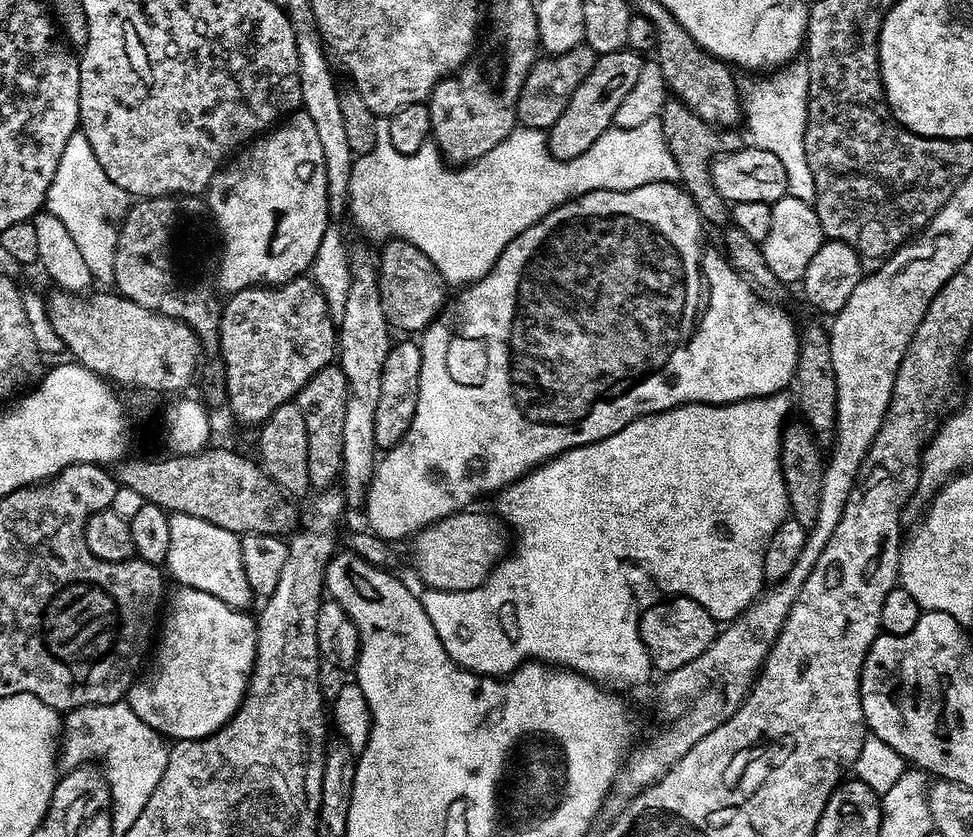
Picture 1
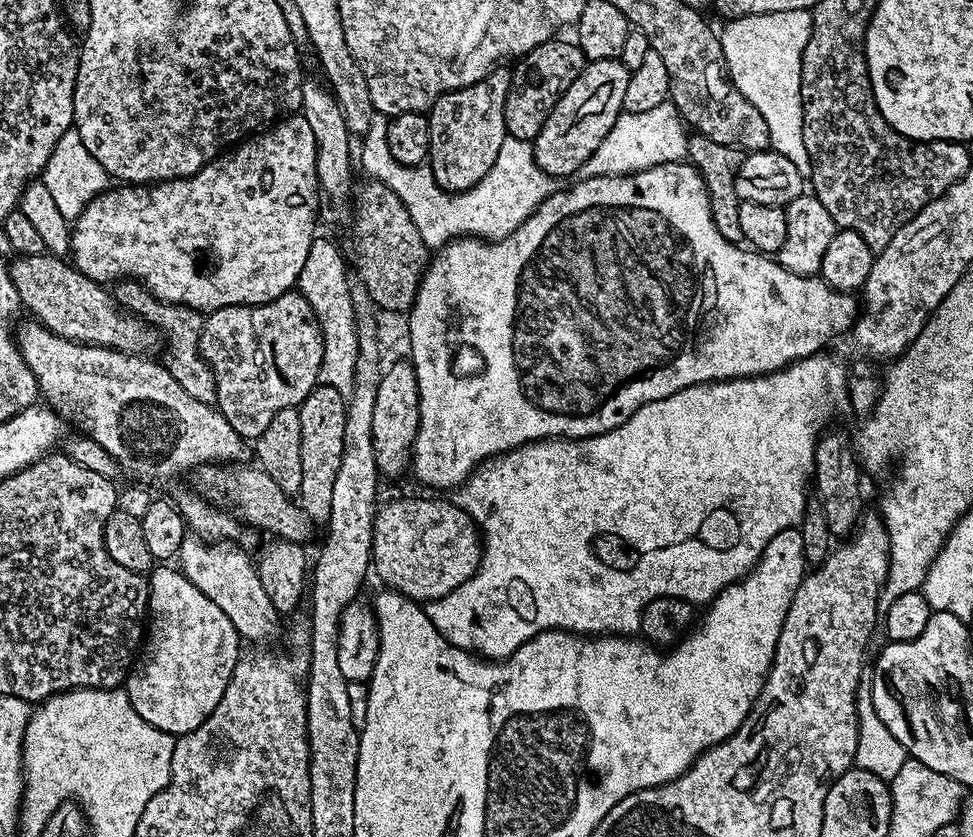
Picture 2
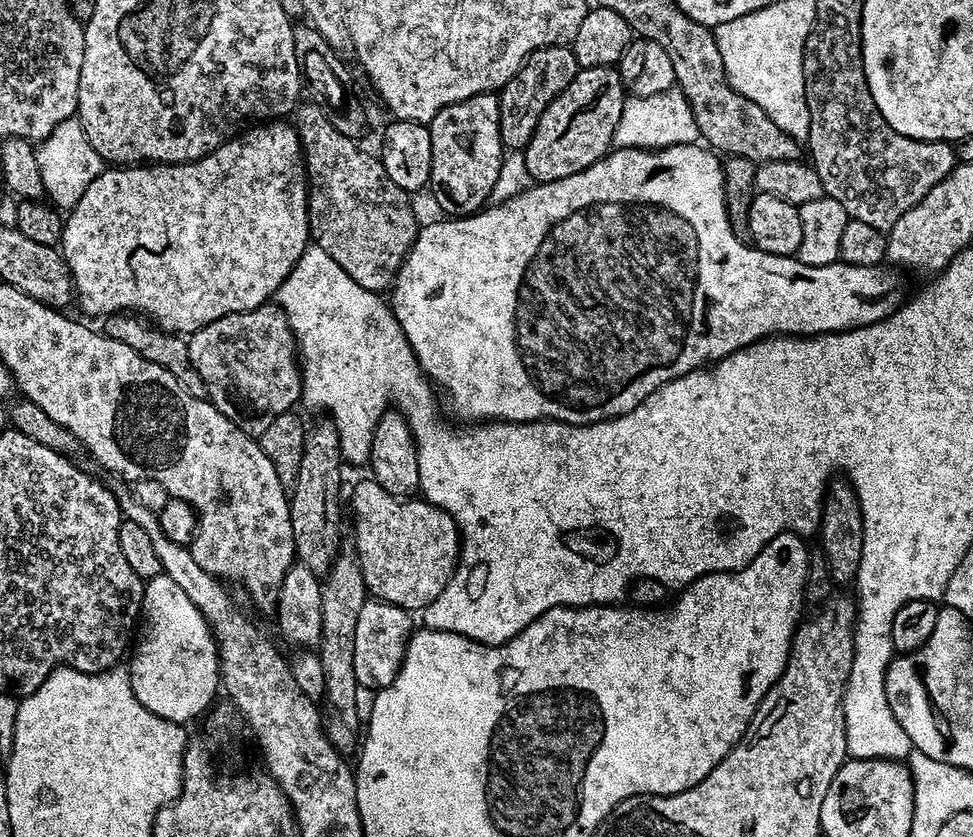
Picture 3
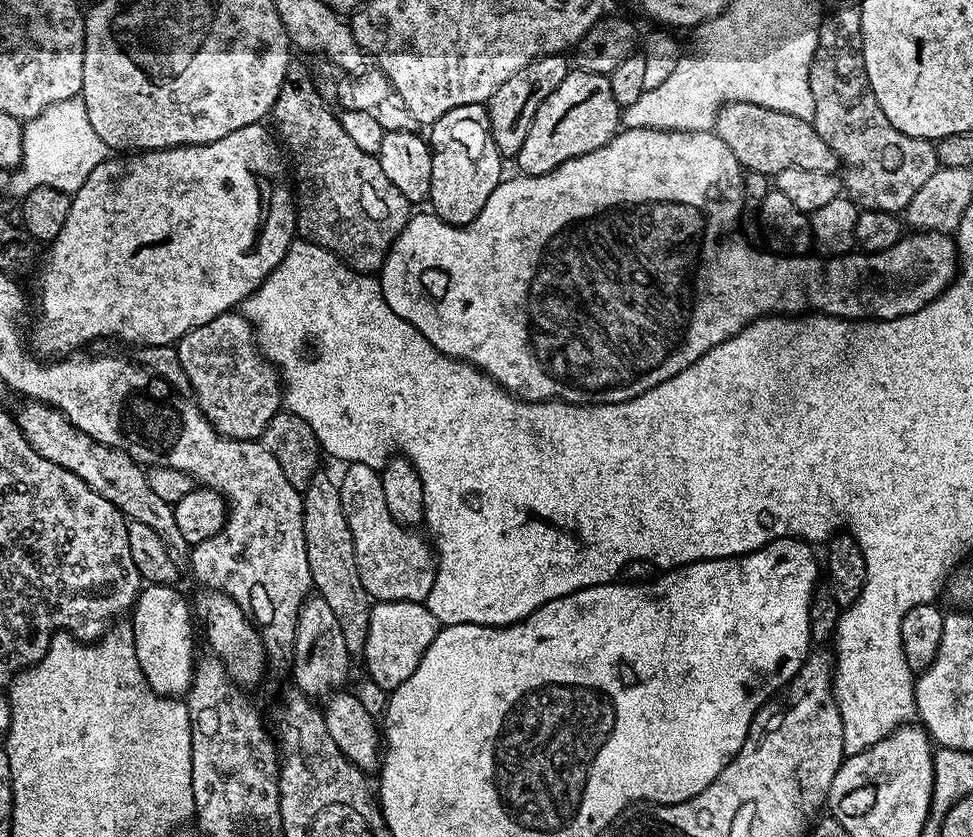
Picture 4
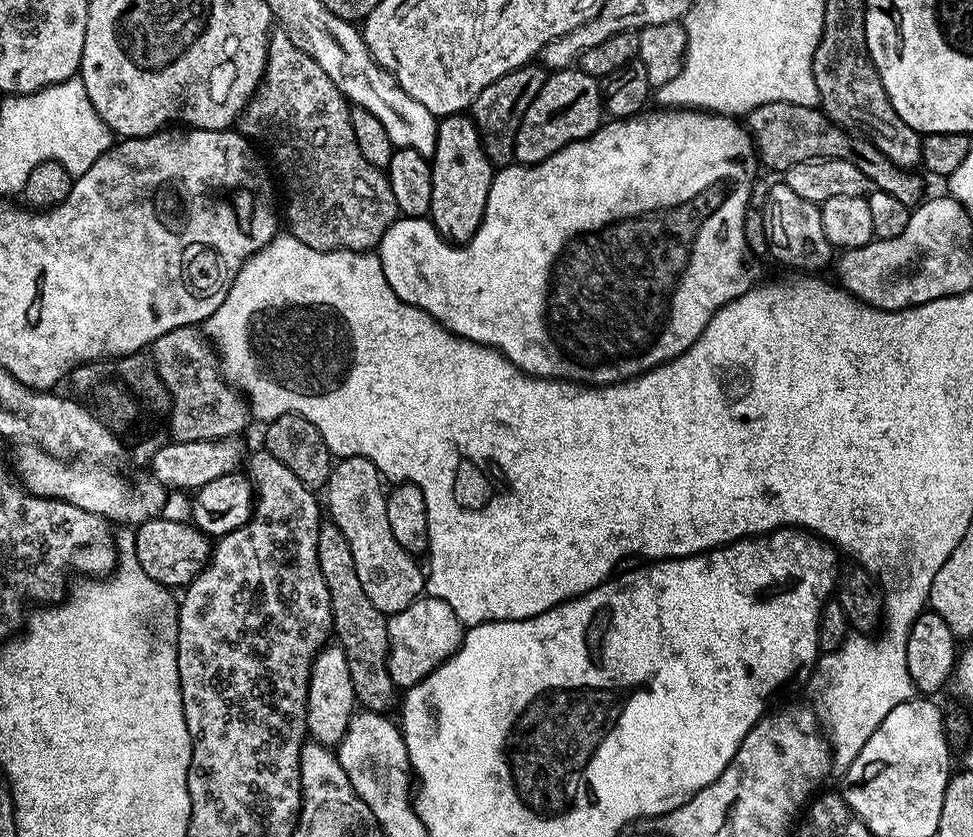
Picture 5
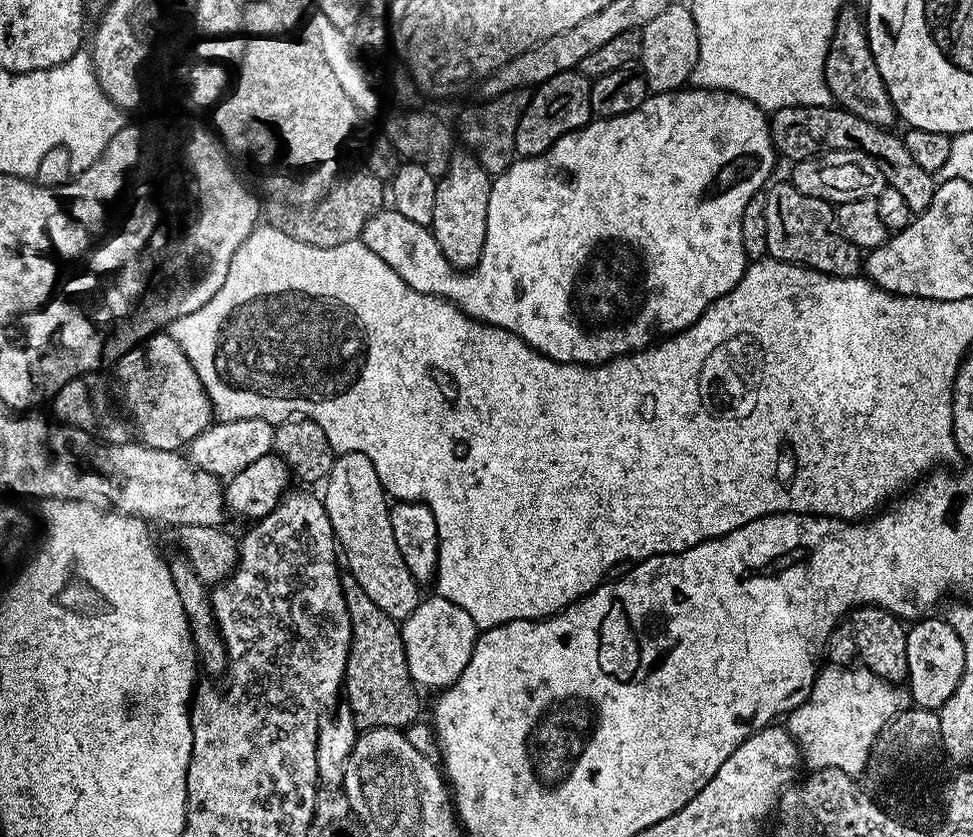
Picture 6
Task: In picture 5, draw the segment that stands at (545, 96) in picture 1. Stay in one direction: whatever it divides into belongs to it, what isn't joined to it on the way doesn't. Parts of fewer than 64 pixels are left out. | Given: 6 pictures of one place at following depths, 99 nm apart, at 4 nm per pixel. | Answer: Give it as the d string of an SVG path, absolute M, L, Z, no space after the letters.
M529 62L522 68L515 68L512 72L502 74L478 98L474 98L470 109L472 121L476 123L476 129L480 135L480 141L484 147L484 153L494 166L507 166L516 159L514 154L514 138L518 138L518 126L522 126L522 114L530 110L530 102L538 98L538 90L547 82L549 69L536 62Z

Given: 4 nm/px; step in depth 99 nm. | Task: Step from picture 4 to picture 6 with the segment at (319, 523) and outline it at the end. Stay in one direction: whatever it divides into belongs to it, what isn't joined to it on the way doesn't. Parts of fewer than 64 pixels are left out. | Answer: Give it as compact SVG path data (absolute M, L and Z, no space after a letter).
M351 574L341 575L340 585L342 594L346 598L346 610L350 612L350 630L352 631L350 652L342 685L343 695L348 695L346 706L352 711L357 729L407 729L407 724L414 723L416 715L420 712L419 694L421 693L418 691L417 684L410 678L410 672L406 666L406 652L400 633L400 624L390 619L382 610L378 610L377 604L368 597L366 590L362 590L362 586L358 586L358 582Z

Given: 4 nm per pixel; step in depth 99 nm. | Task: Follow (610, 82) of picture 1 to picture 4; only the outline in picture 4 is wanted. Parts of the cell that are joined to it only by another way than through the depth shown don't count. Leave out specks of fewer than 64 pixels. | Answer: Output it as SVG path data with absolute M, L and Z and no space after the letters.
M570 70L562 78L558 90L551 92L538 106L534 122L530 122L530 134L522 142L522 150L514 157L519 171L526 176L541 176L570 158L590 154L598 146L606 146L622 128L622 109L614 102L614 90L610 90L607 76L593 72Z

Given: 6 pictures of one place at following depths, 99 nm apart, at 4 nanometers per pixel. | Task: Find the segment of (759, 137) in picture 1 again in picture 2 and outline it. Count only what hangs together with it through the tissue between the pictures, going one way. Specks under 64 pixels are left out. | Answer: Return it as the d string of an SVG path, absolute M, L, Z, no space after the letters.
M782 10L757 16L738 16L727 23L719 38L722 60L732 83L739 87L747 100L758 106L758 114L768 120L771 151L790 158L801 172L811 173L806 138L802 138L802 54L806 50L806 42L810 42L811 11Z

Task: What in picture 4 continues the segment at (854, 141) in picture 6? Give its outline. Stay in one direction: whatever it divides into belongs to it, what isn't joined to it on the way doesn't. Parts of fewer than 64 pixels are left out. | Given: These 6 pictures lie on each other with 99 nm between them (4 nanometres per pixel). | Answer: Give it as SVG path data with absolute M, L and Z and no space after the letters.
M735 98L723 104L716 115L714 131L738 158L741 169L775 178L782 170L798 166L798 170L836 172L838 161L834 150L822 140L812 121L770 110L754 102L738 102Z

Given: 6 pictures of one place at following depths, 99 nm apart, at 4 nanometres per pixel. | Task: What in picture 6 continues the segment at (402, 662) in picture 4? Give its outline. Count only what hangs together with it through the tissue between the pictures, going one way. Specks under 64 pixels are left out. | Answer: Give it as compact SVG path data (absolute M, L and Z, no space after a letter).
M432 594L429 600L428 597L421 599L420 605L402 621L400 633L412 681L421 689L443 690L460 677L462 670L466 670L466 662L470 662L476 645L478 629L474 618L470 618L462 606L454 606L454 602Z

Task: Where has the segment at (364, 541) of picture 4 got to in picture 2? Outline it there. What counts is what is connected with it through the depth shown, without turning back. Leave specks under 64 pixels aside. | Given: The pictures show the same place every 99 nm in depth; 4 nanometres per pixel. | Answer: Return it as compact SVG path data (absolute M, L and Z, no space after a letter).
M451 499L448 500L392 500L389 504L381 503L375 512L374 524L372 526L372 563L374 576L381 580L385 589L400 592L404 596L410 597L411 600L417 602L427 602L437 600L446 594L450 594L450 590L454 590L458 586L462 586L462 582L470 579L478 570L480 565L480 554L482 551L482 537L479 528L470 518L470 514L466 514L466 510L462 510Z

